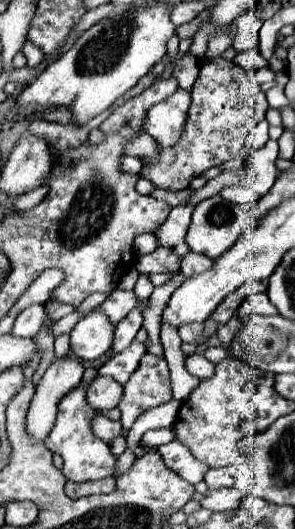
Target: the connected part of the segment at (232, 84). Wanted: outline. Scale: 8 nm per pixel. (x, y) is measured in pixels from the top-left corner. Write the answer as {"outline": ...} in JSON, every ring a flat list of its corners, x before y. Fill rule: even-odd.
{"outline":[[223,57,203,63,199,77,193,83,191,107,179,141,173,147,159,145,155,161,151,157,141,157,143,167,139,175,149,179,159,189,187,189,189,181,199,177,209,167,217,167,223,161,239,155,251,129,265,117,267,107,265,93,251,79,251,71,245,71,233,61,225,61]]}

